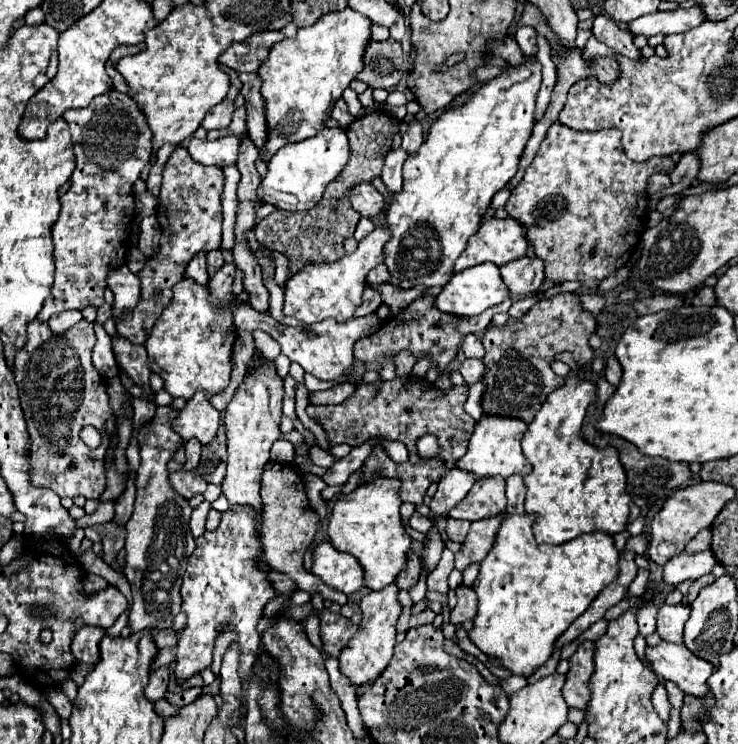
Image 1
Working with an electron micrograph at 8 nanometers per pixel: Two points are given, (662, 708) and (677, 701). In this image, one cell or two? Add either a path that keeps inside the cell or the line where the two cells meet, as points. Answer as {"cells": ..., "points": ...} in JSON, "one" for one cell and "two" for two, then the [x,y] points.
{"cells":"two","points":[[663,682],[665,685],[665,690],[667,690],[669,702],[671,702],[671,706],[673,706],[673,708]]}

